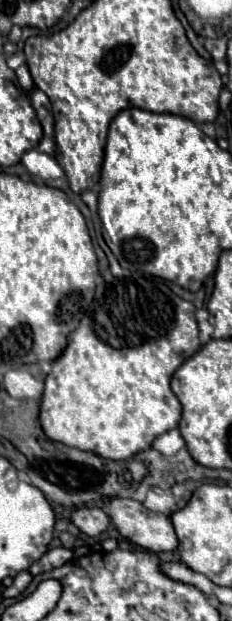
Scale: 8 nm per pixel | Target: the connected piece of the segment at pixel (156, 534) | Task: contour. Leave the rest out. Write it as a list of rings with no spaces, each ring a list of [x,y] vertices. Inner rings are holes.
[[[113,499],[107,511],[117,531],[135,545],[153,553],[177,549],[179,541],[171,517],[149,511],[135,499]]]

